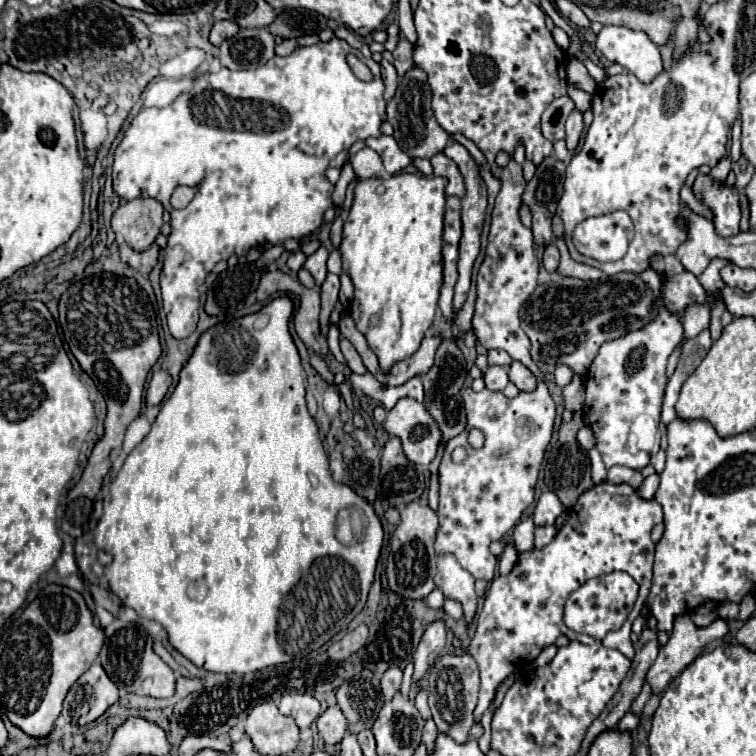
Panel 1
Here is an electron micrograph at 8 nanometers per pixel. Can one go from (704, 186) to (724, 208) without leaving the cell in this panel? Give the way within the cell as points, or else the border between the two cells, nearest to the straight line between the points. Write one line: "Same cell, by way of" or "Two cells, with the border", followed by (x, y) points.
Same cell, by way of (713, 199)

